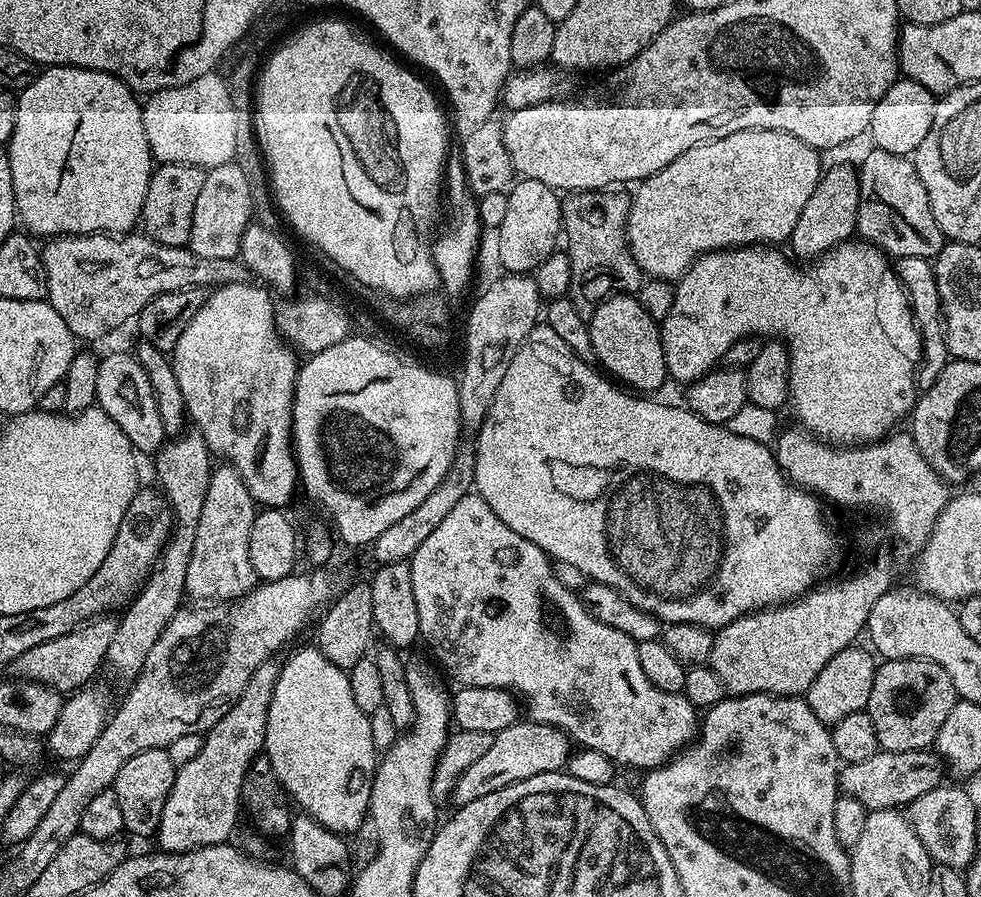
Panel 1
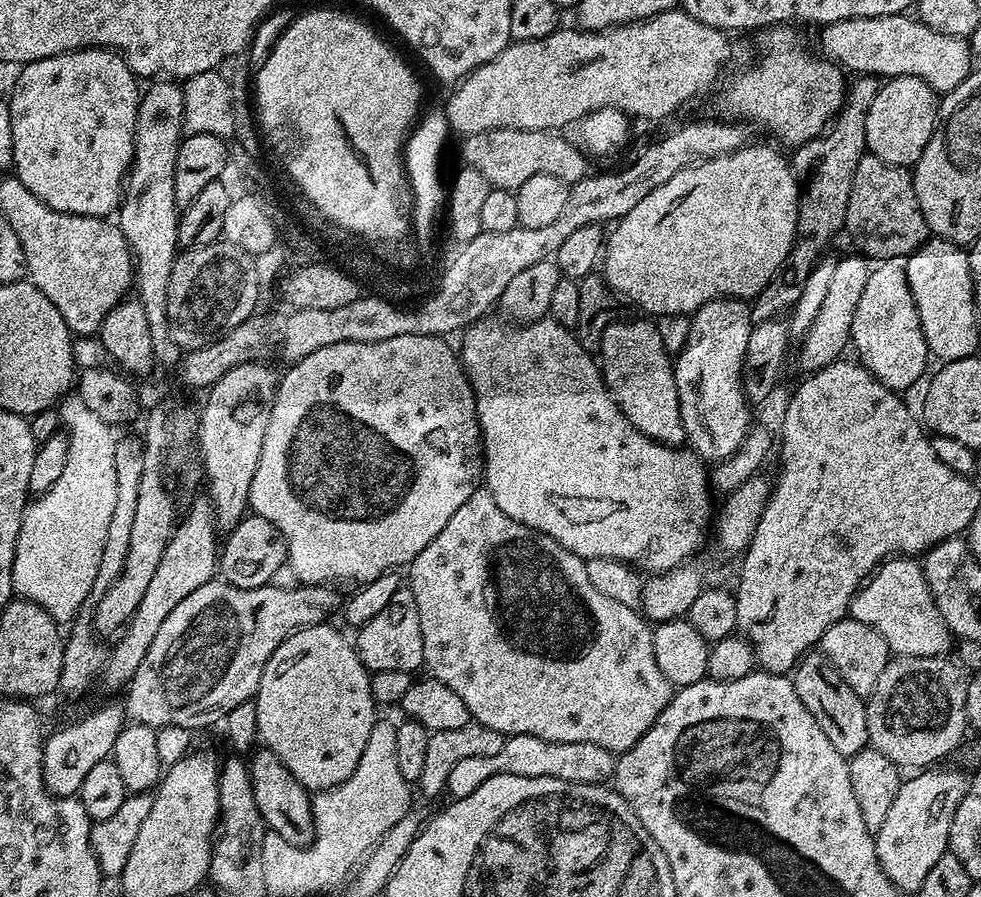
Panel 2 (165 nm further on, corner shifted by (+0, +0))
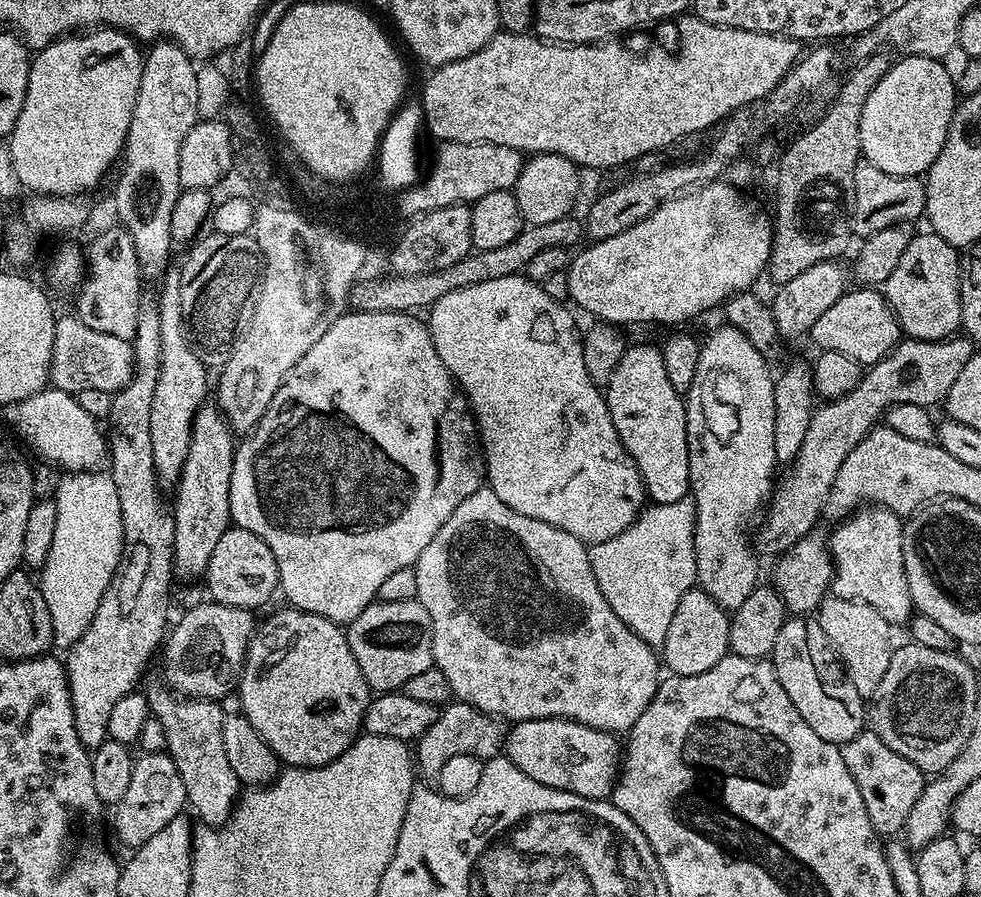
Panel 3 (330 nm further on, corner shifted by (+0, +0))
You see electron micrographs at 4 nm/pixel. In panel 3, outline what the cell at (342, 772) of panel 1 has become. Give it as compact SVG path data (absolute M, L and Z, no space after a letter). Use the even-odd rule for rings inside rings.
M284 606L281 612L274 613L261 628L259 625L253 631L252 638L248 642L248 653L244 659L244 669L240 672L238 693L241 698L240 712L252 723L254 730L258 730L258 734L262 734L262 738L276 751L277 756L280 757L285 765L298 768L317 768L323 764L330 764L339 758L350 747L361 731L364 722L364 711L368 709L370 699L368 683L362 674L362 670L358 670L358 662L348 645L345 629L332 620L327 620L324 616L319 616L313 612L304 612L301 608L291 606Z

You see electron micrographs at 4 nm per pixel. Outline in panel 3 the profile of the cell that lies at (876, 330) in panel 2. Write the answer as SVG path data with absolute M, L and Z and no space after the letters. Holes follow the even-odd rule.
M856 286L856 289L854 288L845 291L844 296L838 298L838 302L834 302L834 306L830 306L830 310L826 310L826 314L822 314L822 318L818 318L818 322L814 322L810 339L817 344L817 349L846 354L846 358L850 358L856 364L871 366L877 364L883 356L887 356L900 343L902 339L900 323L897 322L883 291L872 286Z

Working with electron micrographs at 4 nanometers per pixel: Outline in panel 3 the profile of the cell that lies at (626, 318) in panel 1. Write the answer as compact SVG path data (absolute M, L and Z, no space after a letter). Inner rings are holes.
M652 344L625 347L622 360L614 366L614 374L606 381L606 399L618 438L640 472L647 499L652 504L665 504L689 495L685 401L681 393L670 386L670 378L666 378L660 348Z

